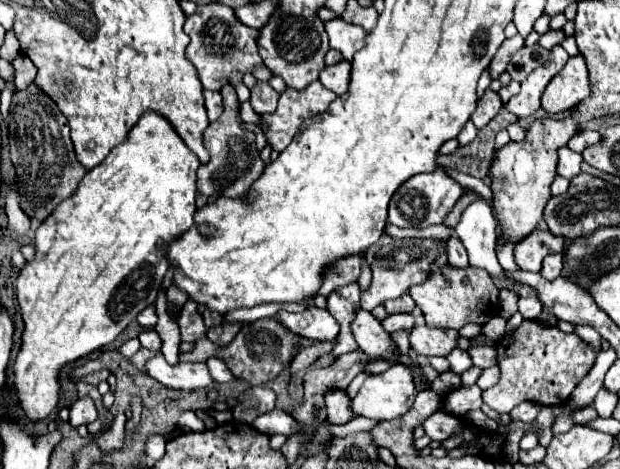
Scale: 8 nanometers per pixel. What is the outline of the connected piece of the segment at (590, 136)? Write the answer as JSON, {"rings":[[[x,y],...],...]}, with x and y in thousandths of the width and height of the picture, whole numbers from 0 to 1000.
{"rings":[[[937,279],[937,284],[931,284],[927,292],[924,292],[924,301],[918,301],[918,318],[924,318],[924,322],[931,322],[931,326],[940,326],[944,322],[944,313],[950,313],[950,309],[956,309],[956,305],[963,305],[963,301],[969,301],[969,284],[963,284],[963,279]]]}

